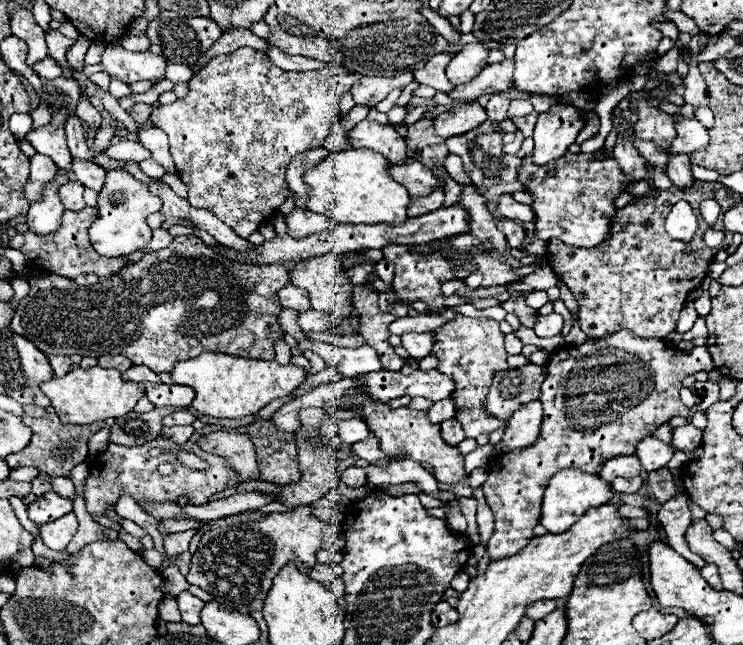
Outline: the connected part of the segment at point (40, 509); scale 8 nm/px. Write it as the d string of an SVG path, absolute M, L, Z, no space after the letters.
M49 491L45 493L43 497L35 499L29 507L29 519L37 525L45 525L49 521L55 521L67 513L73 511L73 501L71 499L65 499L65 497L59 497L57 493Z

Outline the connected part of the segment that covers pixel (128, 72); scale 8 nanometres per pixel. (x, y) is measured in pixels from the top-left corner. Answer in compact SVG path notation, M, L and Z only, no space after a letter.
M121 45L105 47L101 55L101 63L105 65L105 73L109 77L119 77L125 83L135 81L159 81L165 75L167 61L163 55L155 55L151 51L125 51Z

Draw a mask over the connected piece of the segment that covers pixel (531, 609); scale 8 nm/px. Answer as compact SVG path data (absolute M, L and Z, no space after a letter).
M541 599L541 601L535 601L535 603L531 603L531 605L527 607L525 617L533 619L533 621L539 621L539 619L543 619L545 615L549 615L549 613L551 613L551 611L555 611L555 609L557 609L557 601Z

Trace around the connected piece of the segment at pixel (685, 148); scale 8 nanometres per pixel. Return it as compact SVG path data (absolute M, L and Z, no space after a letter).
M681 115L677 117L677 139L669 147L669 153L693 153L709 145L709 133L697 119L687 119Z

